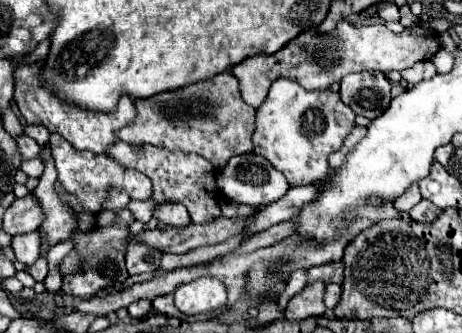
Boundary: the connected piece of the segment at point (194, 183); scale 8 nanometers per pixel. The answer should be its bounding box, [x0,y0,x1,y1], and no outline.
[108,142,222,224]

